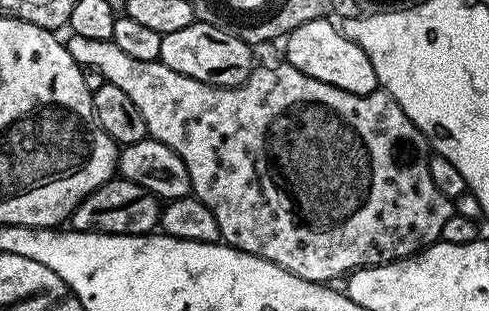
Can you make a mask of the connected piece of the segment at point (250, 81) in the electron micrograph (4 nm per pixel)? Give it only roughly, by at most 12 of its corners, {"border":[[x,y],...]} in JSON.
{"border":[[64,43],[180,154],[230,247],[305,280],[439,243],[385,90],[239,88]]}

